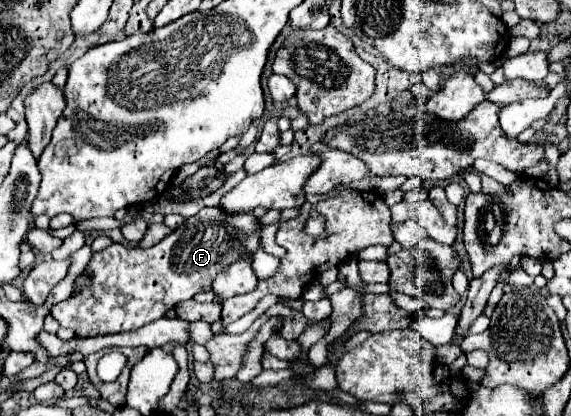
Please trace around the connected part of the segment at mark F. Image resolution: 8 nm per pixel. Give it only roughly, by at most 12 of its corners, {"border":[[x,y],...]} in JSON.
{"border":[[201,208],[151,248],[93,252],[51,316],[137,330],[253,256],[253,212]]}

